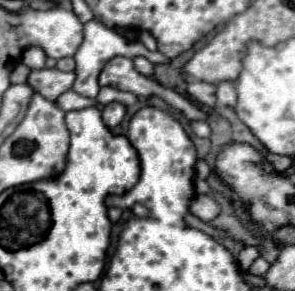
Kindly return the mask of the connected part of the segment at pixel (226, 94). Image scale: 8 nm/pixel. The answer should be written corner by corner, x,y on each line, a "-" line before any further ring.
233,82
217,84
217,102
219,102
219,106
227,106
227,108
237,106
237,92
235,92

